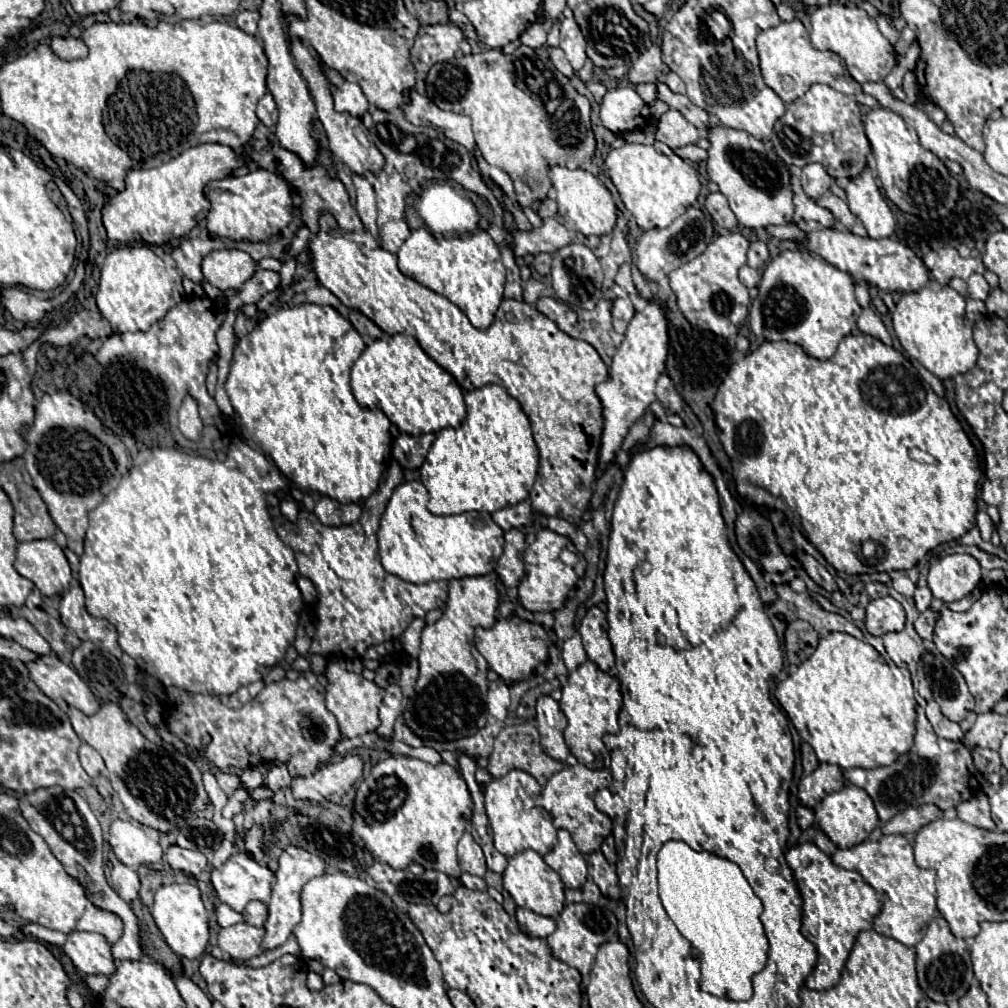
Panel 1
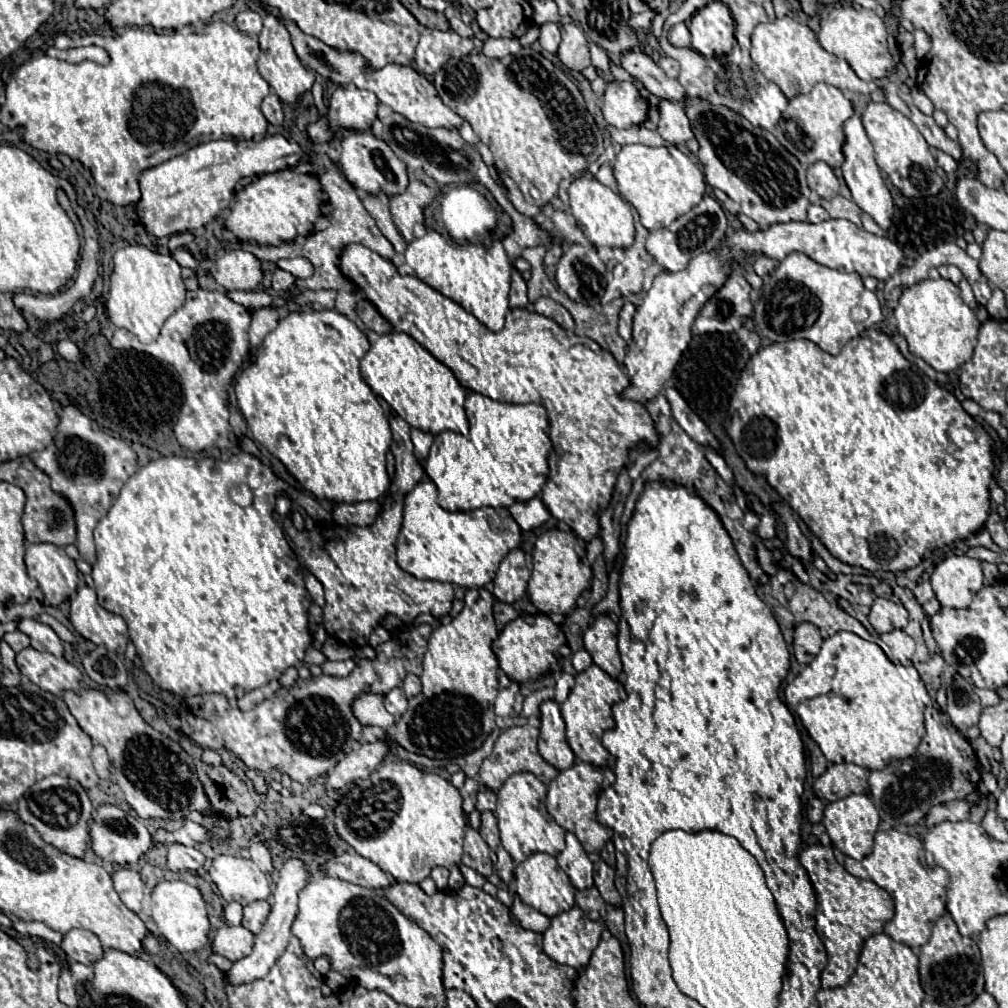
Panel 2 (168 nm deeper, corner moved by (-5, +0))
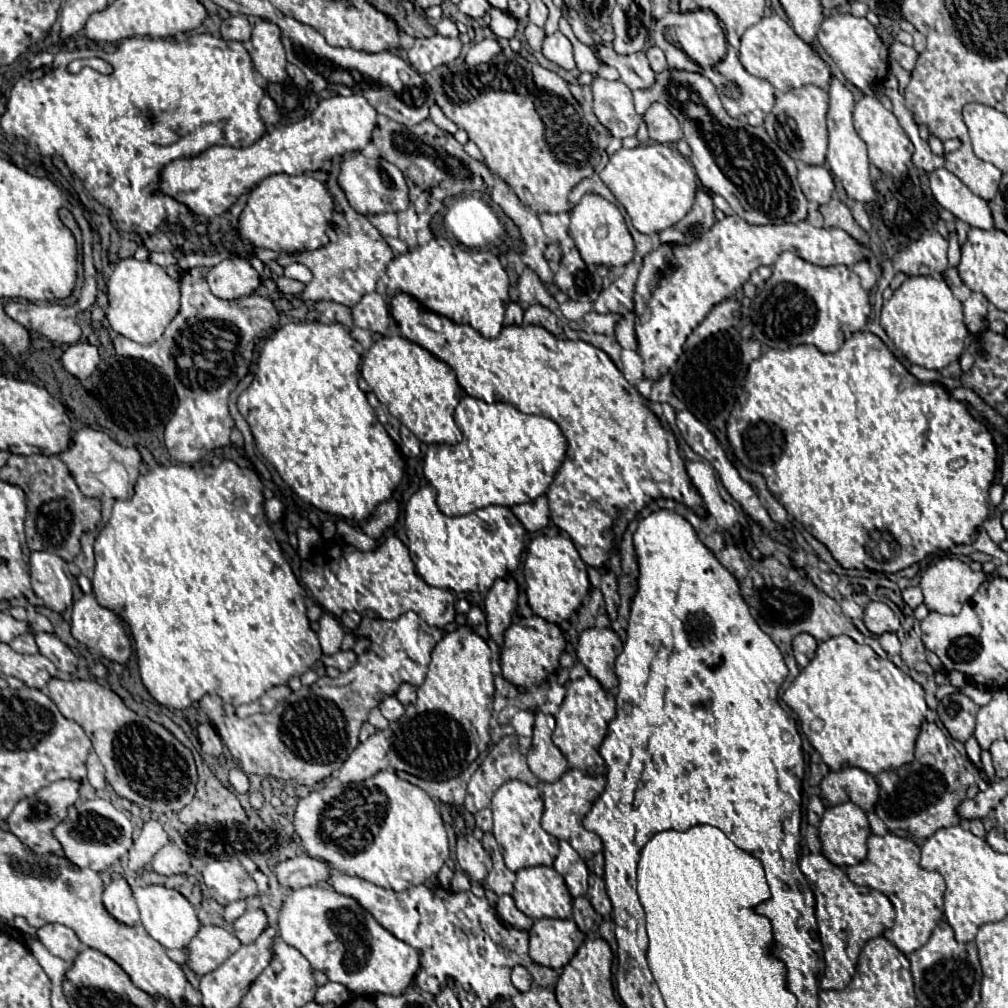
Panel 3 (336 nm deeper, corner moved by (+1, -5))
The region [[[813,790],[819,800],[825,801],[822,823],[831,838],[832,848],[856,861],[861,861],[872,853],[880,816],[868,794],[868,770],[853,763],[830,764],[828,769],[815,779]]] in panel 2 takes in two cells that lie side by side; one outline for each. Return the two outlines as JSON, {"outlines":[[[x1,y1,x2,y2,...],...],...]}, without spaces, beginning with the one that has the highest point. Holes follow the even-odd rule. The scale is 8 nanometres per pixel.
{"outlines":[[[853,763,830,764,828,769,819,778,815,779,813,790,815,796,825,803,839,801,839,799,851,794,868,794,868,770]],[[851,794,839,801,825,803,822,823,831,838,832,848,856,861,872,853,874,835,878,831,879,813,869,794]]]}

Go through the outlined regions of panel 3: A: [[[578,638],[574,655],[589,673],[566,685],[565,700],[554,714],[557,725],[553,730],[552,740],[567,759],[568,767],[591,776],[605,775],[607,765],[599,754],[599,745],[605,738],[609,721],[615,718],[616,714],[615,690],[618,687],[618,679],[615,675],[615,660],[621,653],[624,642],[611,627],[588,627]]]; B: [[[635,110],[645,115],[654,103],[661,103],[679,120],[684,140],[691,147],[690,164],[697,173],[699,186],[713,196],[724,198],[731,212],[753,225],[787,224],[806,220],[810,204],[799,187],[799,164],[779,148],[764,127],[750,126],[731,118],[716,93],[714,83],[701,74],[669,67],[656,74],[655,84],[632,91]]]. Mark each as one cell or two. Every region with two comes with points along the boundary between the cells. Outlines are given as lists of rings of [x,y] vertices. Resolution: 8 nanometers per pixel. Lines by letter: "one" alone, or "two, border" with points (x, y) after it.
A: two, border (588, 674), (592, 675), (606, 689), (614, 692)
B: one

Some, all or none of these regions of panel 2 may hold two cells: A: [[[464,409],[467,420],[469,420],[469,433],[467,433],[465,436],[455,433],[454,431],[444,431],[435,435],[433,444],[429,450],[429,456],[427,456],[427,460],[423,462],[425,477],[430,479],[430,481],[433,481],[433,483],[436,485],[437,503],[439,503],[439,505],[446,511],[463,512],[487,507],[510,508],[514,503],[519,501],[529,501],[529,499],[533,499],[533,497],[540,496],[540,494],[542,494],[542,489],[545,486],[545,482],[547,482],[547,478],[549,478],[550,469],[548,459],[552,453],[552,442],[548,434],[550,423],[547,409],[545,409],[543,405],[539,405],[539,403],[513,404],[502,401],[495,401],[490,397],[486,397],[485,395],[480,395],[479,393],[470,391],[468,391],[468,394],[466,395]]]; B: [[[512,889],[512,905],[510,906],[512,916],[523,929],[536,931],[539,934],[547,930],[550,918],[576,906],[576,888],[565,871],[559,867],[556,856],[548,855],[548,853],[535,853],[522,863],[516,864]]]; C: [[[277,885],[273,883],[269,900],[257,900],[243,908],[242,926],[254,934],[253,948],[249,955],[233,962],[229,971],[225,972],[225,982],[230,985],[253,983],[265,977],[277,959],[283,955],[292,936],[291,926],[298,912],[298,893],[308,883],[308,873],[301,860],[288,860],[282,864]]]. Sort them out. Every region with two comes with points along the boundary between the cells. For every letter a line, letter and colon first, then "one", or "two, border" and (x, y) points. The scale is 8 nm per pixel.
A: one
B: two, border (513, 891), (526, 904), (549, 918)
C: two, border (269, 900), (269, 912), (258, 932), (254, 934)

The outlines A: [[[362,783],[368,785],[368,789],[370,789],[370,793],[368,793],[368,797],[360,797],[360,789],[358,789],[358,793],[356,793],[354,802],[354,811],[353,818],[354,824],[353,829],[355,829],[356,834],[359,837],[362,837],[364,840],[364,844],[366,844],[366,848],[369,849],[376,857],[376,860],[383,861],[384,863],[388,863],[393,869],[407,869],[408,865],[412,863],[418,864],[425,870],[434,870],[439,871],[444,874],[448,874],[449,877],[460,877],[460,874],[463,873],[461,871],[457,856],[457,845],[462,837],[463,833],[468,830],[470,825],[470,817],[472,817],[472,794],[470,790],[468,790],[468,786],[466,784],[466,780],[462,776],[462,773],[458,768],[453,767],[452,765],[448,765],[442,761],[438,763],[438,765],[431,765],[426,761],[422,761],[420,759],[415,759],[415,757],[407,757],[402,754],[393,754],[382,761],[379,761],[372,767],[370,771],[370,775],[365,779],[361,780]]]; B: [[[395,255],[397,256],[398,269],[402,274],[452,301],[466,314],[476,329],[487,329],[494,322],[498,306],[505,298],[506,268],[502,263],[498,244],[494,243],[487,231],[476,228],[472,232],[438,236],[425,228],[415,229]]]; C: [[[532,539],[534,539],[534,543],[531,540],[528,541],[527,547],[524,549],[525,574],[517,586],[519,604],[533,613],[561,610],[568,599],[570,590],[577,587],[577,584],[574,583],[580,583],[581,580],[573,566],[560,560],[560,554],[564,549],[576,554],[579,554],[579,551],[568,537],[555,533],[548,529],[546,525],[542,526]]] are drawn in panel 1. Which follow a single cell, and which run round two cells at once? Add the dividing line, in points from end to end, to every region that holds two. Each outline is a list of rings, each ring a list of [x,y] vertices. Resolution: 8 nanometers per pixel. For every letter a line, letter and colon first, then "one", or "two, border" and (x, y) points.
A: one
B: one
C: one

